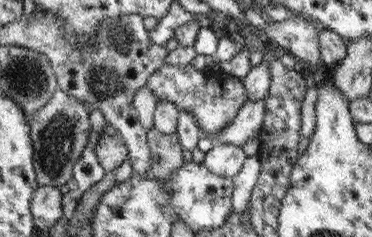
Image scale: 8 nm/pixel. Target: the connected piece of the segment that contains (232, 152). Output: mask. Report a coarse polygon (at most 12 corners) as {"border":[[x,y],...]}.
{"border":[[219,143],[202,163],[213,174],[234,177],[247,158],[242,148]]}

